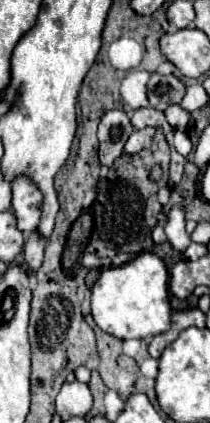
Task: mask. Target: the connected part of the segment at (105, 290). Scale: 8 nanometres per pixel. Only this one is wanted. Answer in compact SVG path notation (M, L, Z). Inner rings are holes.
M149 252L139 254L135 260L123 266L105 270L95 282L91 294L91 314L95 324L119 340L143 340L167 332L171 318L167 280L169 276L163 260Z

